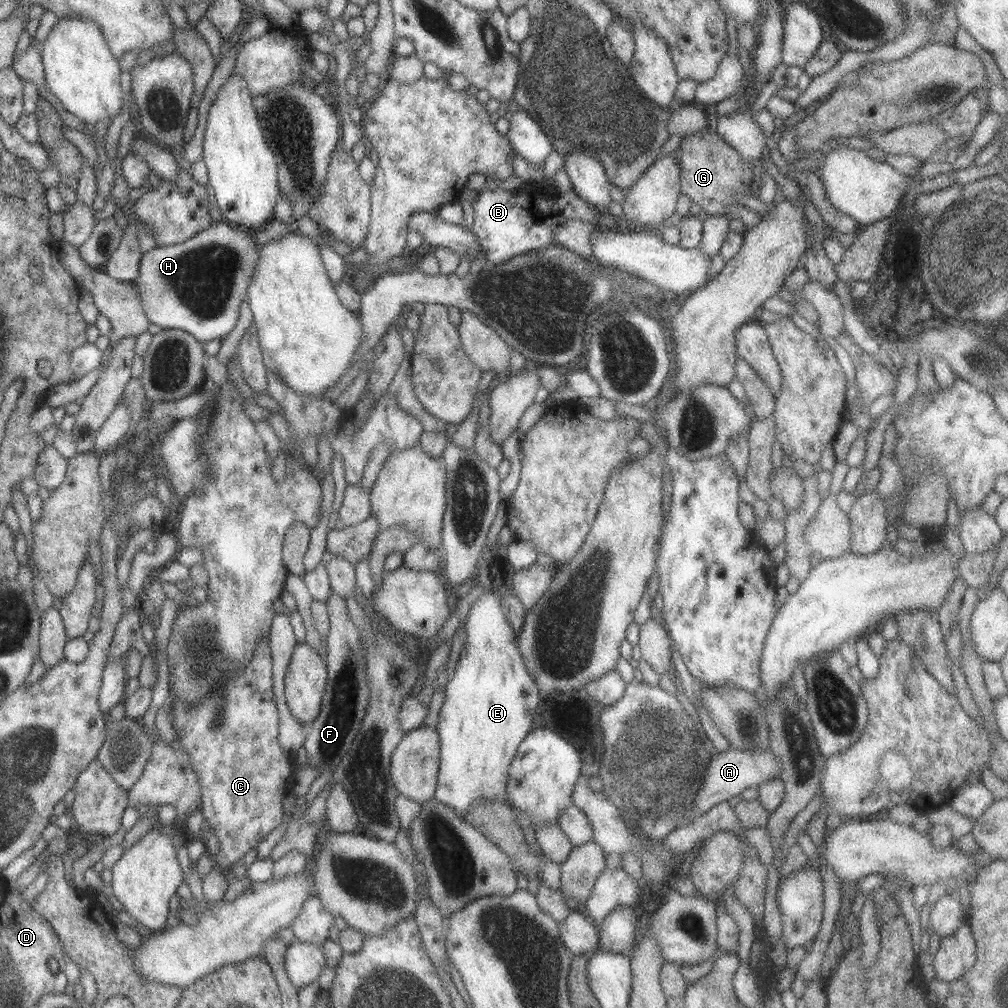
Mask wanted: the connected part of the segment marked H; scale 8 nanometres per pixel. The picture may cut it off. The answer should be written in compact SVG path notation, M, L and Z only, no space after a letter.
M221 220L211 223L207 229L199 231L182 243L157 246L142 253L138 274L130 282L137 287L139 301L147 320L161 329L187 332L201 344L209 340L220 340L235 326L239 316L239 304L245 298L251 272L259 259L260 246L246 230L240 230Z

